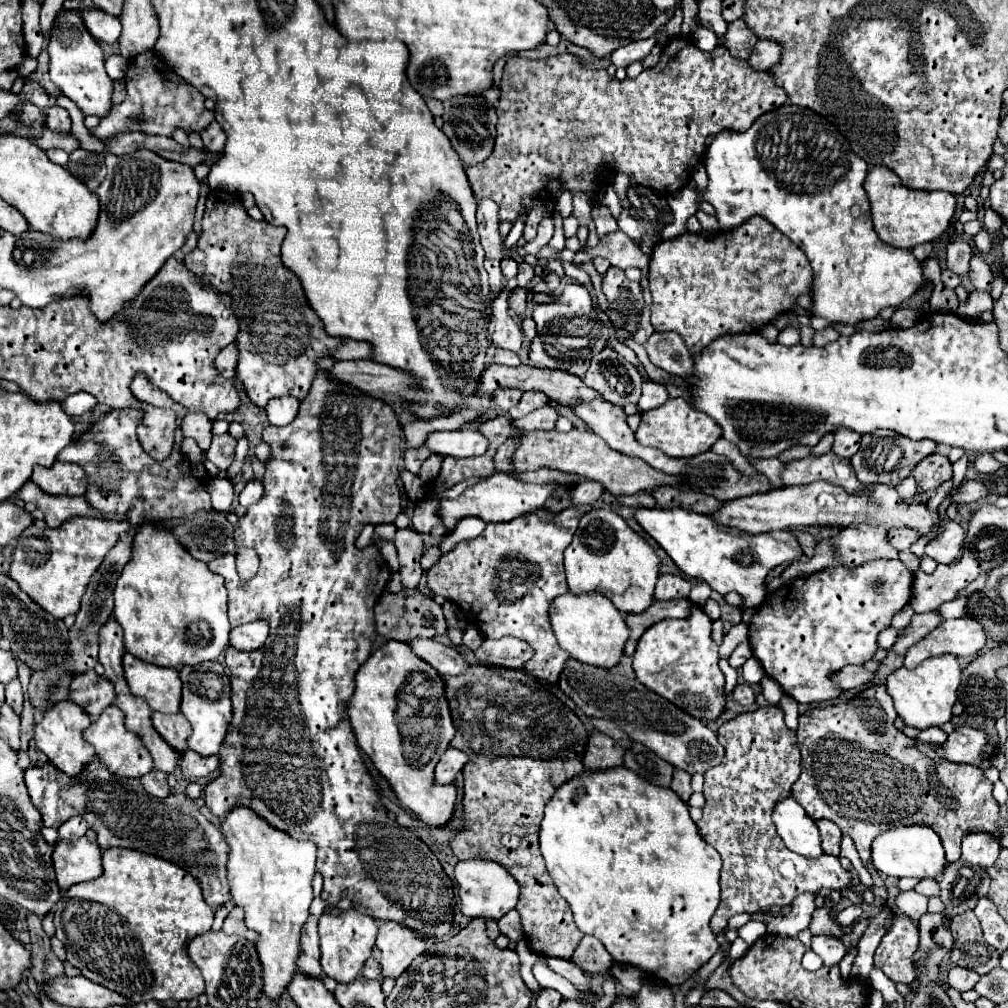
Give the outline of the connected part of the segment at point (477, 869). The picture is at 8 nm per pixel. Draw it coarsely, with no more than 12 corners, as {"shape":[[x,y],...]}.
{"shape":[[489,859],[459,861],[461,913],[497,921],[517,881]]}

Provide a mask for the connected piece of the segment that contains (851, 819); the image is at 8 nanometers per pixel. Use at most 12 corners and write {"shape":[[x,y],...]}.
{"shape":[[885,685],[799,715],[791,795],[871,863],[929,825],[999,829],[979,767],[907,737]]}

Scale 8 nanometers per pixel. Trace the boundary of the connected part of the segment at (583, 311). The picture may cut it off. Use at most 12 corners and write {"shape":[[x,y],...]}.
{"shape":[[569,283],[554,301],[536,305],[537,327],[543,311],[549,321],[594,313],[591,293],[581,283]]}

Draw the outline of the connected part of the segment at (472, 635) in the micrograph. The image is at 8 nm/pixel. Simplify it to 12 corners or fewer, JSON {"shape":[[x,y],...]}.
{"shape":[[475,627],[463,633],[463,645],[475,651],[483,643]]}

